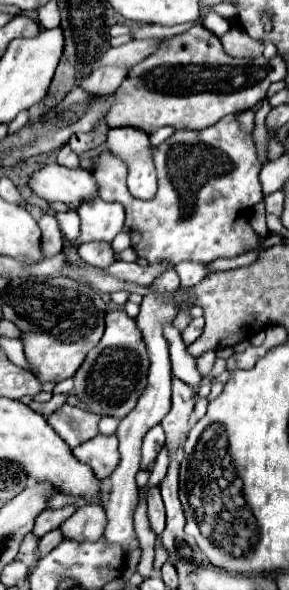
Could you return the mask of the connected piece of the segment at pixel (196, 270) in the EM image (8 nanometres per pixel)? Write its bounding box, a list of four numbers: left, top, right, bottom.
[176,262,208,290]

